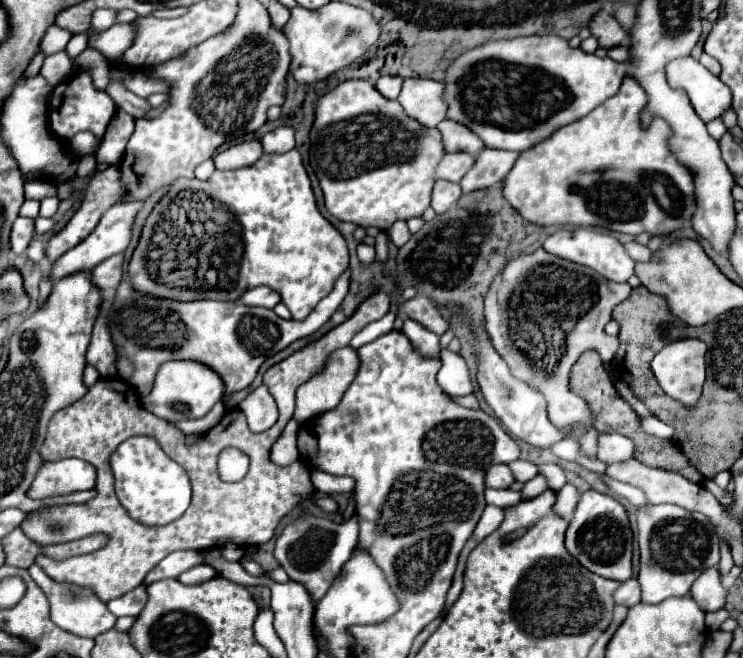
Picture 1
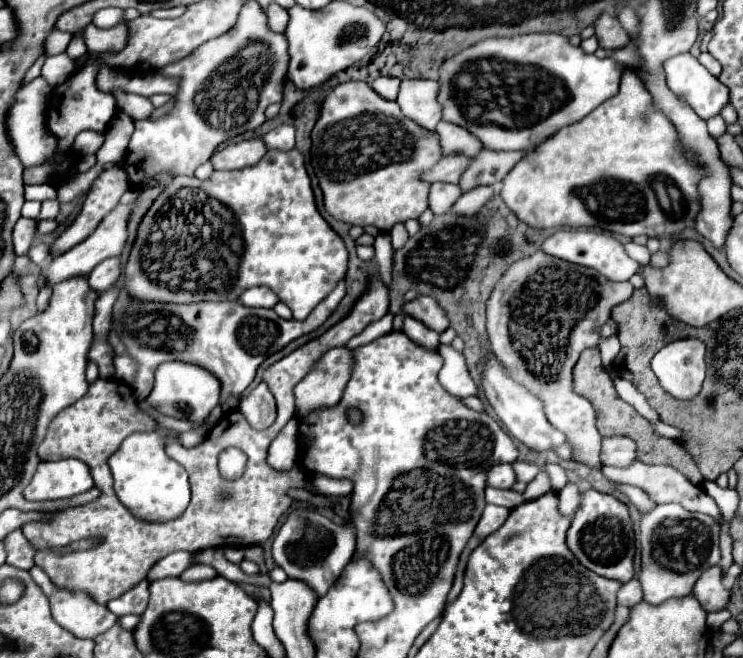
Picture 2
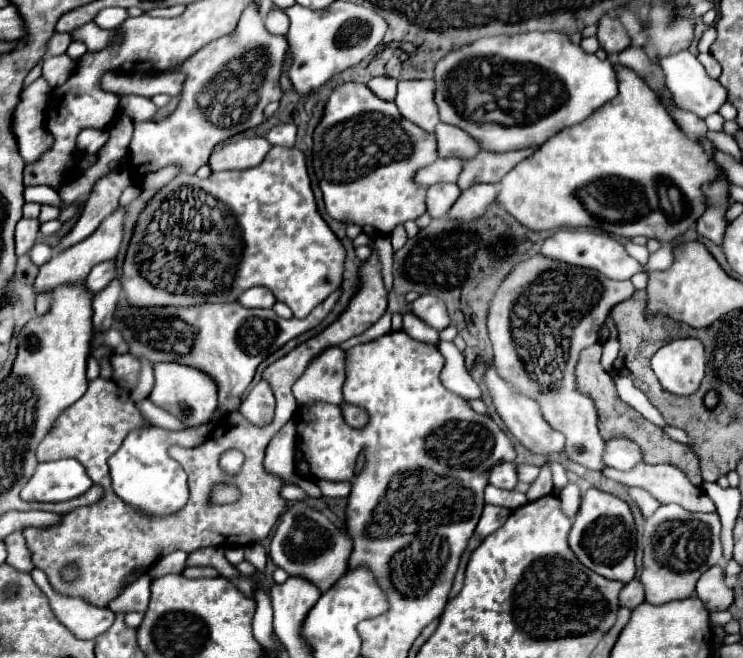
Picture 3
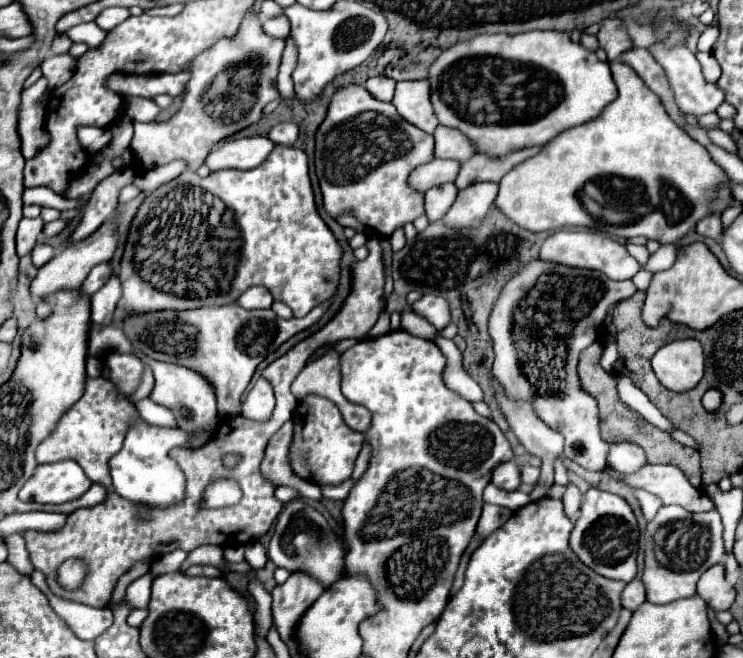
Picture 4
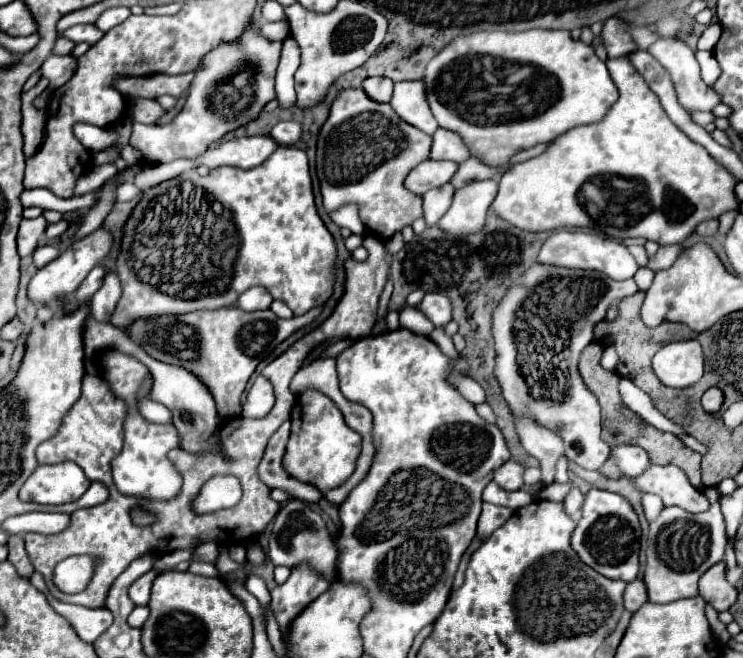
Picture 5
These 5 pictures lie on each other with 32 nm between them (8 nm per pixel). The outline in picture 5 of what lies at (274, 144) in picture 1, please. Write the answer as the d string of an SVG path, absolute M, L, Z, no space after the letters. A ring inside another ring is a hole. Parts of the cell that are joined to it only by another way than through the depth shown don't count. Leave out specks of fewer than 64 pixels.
M278 122L274 128L272 128L272 138L278 142L278 144L284 144L284 146L294 146L302 136L302 124L300 122Z

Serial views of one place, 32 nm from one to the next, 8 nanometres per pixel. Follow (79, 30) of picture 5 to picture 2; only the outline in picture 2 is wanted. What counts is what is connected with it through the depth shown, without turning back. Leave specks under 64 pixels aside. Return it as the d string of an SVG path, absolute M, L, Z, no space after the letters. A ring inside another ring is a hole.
M90 24L78 34L84 36L88 52L98 52L98 54L100 52L118 52L126 46L126 40L128 40L126 24L118 24L108 30L102 30L102 28L96 28L94 24Z

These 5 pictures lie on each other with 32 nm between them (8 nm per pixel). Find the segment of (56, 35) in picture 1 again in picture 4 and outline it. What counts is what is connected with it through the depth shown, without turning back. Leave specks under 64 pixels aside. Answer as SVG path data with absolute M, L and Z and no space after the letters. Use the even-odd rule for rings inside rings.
M58 34L52 44L52 54L66 54L70 50L70 46L72 46L70 38L66 34Z

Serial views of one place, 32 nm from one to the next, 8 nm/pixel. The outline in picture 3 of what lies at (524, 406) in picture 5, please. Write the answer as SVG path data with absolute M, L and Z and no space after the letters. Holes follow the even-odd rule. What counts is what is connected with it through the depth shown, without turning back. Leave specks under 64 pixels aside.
M538 254L530 260L520 262L510 272L510 276L498 288L496 300L490 306L490 314L488 314L488 332L494 344L494 368L498 370L498 374L502 374L502 378L506 378L506 382L510 382L514 388L522 390L522 394L538 402L546 422L554 430L566 436L566 456L590 470L602 470L605 467L602 458L605 441L598 434L598 426L596 426L598 414L592 398L576 390L574 368L580 350L600 340L598 332L600 326L606 322L610 308L630 298L632 294L634 294L634 286L630 280L614 282L596 270L568 266ZM638 464L634 470L628 470L628 472L620 472L620 470L614 470L614 468L604 468L602 472L604 472L604 476L608 476L608 478L620 482L620 484L638 486L638 488L648 490L648 492L650 492L654 498L658 498L662 504L678 503L690 512L716 512L716 506L709 496L702 496L702 488L696 488L696 486L692 485L688 478L684 476L676 466L670 466L670 464L662 464L662 466Z

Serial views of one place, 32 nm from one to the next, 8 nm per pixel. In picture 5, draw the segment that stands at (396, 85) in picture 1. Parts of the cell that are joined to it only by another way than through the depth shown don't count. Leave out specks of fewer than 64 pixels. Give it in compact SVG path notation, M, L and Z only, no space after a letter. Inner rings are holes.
M366 78L364 80L364 92L368 98L376 102L390 102L394 82L390 78Z

